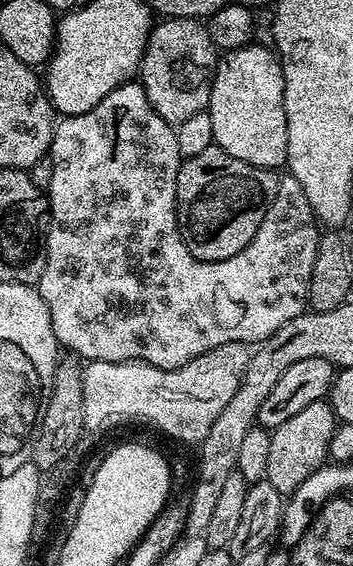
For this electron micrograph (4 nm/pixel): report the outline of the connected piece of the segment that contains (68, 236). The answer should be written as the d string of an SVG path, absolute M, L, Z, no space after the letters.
M131 80L116 87L96 108L88 108L88 112L80 112L63 117L55 125L54 139L50 145L49 157L52 160L52 184L48 191L50 213L48 225L44 231L44 253L46 263L42 269L40 280L36 284L38 295L50 313L52 332L56 336L59 347L75 350L77 357L92 362L146 362L161 370L175 370L192 361L196 356L216 348L220 344L241 342L243 344L261 344L271 338L288 320L304 313L308 306L309 284L312 280L313 262L316 260L320 239L319 223L314 217L314 206L300 186L300 180L286 176L281 179L278 194L270 201L260 228L256 228L256 236L236 256L219 262L201 262L188 248L178 231L178 201L176 200L176 184L178 169L184 161L180 148L176 148L175 127L165 122L152 108L148 96L144 92L141 81Z

